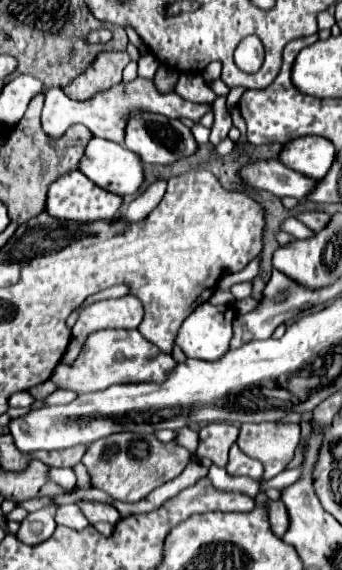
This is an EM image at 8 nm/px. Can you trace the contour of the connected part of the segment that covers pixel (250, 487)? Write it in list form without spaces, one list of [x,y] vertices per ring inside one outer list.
[[[211,466],[209,468],[209,476],[207,476],[213,486],[217,490],[225,490],[225,492],[243,492],[247,496],[253,496],[259,492],[259,484],[255,480],[251,480],[249,476],[233,476],[229,474],[225,468],[219,468],[219,466]]]

